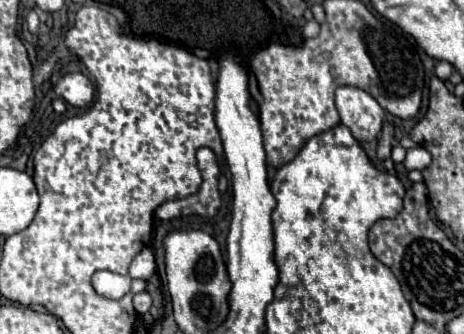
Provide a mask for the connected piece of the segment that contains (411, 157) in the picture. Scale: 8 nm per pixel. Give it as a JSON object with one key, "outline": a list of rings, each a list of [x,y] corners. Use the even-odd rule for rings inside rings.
{"outline":[[[413,147],[413,149],[407,149],[407,155],[405,155],[405,161],[403,165],[411,171],[411,169],[425,169],[427,165],[431,165],[431,155],[423,149],[423,147]]]}

